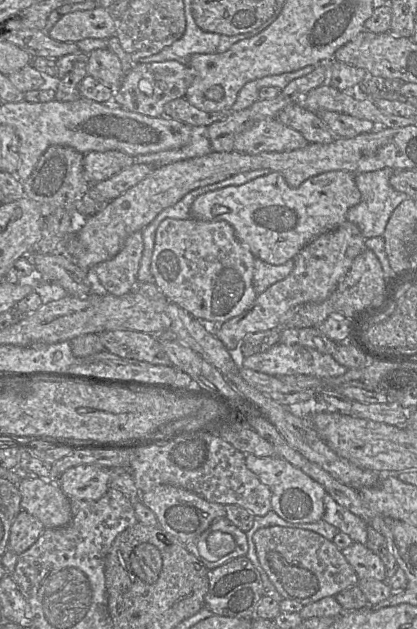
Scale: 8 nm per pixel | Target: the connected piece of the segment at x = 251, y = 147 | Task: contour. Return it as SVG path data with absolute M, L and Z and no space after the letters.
M272 118L261 120L240 133L234 141L234 150L245 154L284 152L300 149L308 144L300 132L277 118Z

